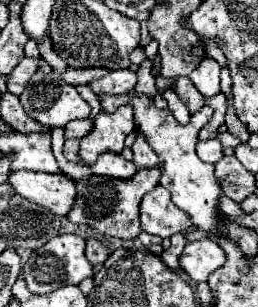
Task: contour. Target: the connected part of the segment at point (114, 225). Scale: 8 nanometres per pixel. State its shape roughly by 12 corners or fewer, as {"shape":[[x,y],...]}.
{"shape":[[159,168],[129,182],[77,182],[67,216],[105,236],[141,234],[139,204]]}

